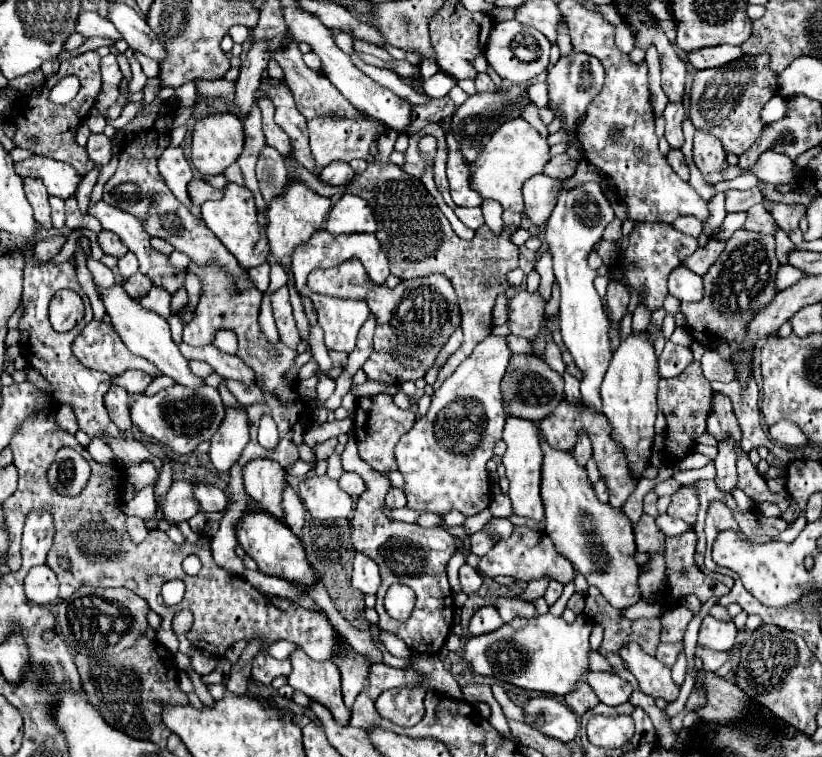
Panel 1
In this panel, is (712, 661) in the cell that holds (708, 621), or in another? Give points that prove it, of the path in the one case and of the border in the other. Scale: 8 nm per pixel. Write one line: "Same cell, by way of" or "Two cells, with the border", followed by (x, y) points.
Two cells, with the border (698, 644), (699, 646), (703, 646), (703, 648), (709, 648), (709, 650), (717, 652), (731, 651), (733, 648)

